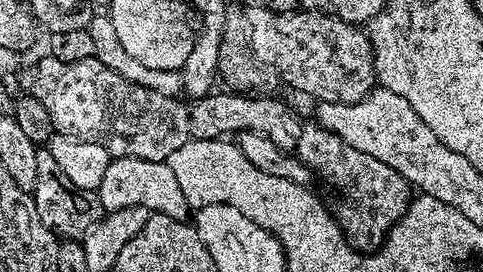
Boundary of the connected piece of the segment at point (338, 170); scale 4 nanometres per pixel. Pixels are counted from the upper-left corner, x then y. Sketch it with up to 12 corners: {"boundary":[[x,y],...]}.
{"boundary":[[319,124],[295,153],[340,199],[334,217],[357,252],[379,250],[408,213],[390,164]]}

